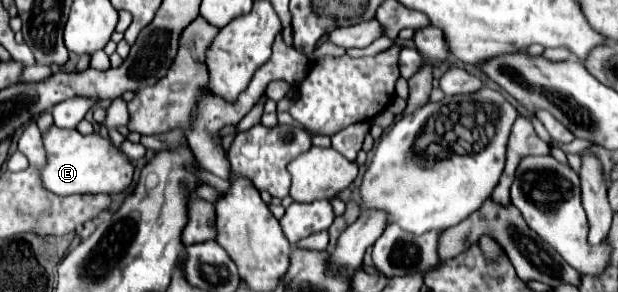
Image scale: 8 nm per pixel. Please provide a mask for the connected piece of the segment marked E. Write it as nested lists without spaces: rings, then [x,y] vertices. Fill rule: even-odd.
[[[51,126],[47,134],[43,134],[45,150],[47,150],[47,166],[41,172],[41,180],[47,190],[69,196],[69,194],[117,194],[123,192],[133,178],[133,164],[127,156],[113,146],[109,138],[101,138],[99,134],[83,136],[79,130],[65,130]]]

